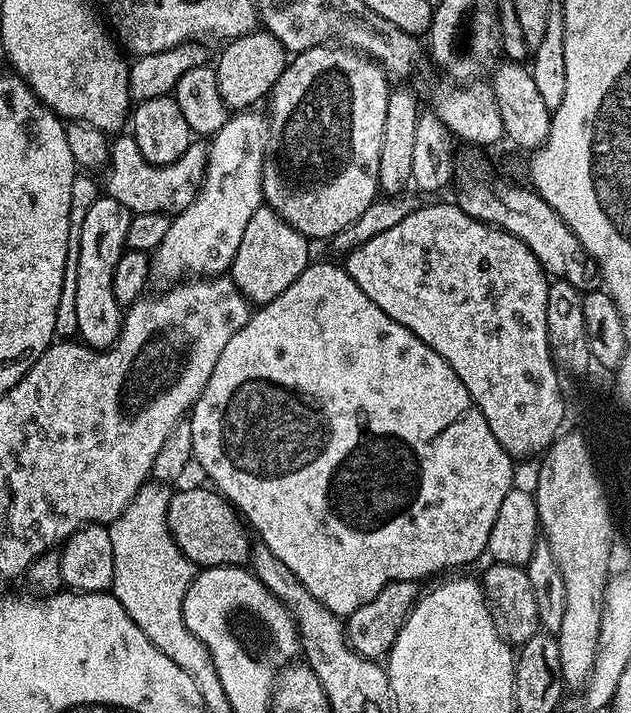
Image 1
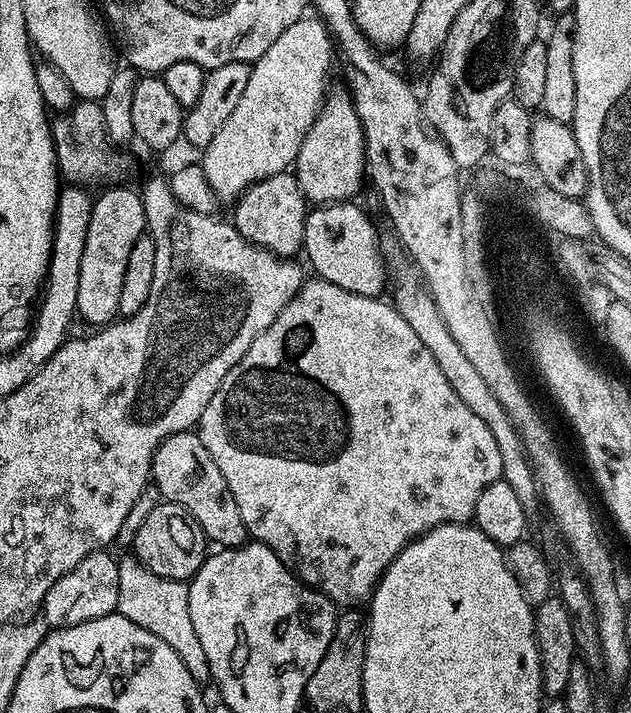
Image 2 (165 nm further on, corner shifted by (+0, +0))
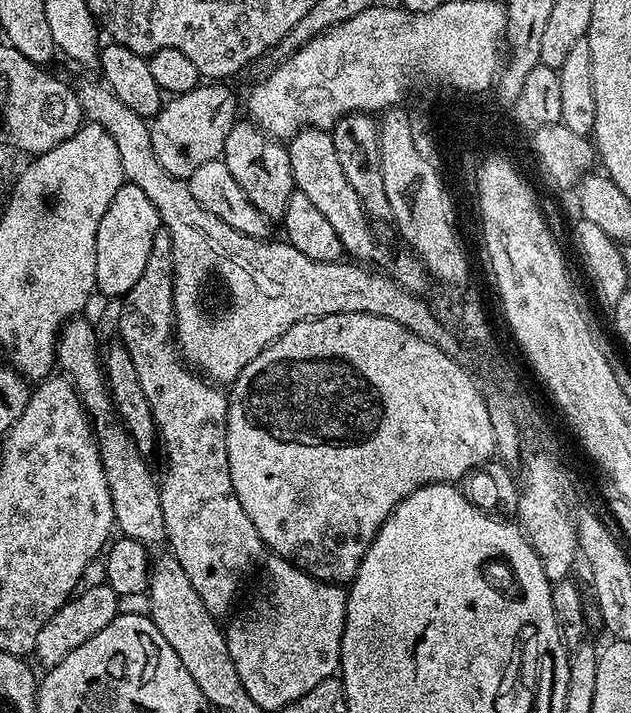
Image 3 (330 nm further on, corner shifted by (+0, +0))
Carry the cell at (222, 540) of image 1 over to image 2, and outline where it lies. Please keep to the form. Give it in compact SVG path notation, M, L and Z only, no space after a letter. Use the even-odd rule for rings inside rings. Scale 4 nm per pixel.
M160 502L143 519L130 548L141 568L174 582L187 582L202 566L210 544L202 526L198 526L198 522L186 509L171 502Z

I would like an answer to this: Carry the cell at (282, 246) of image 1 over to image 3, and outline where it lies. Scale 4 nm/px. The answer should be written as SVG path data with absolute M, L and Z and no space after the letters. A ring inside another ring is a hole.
M237 122L232 125L230 134L226 134L222 159L234 174L234 182L242 186L246 198L258 208L269 222L283 221L286 206L290 206L292 193L296 191L294 174L290 170L290 154L287 147L273 136L263 132L251 122Z

